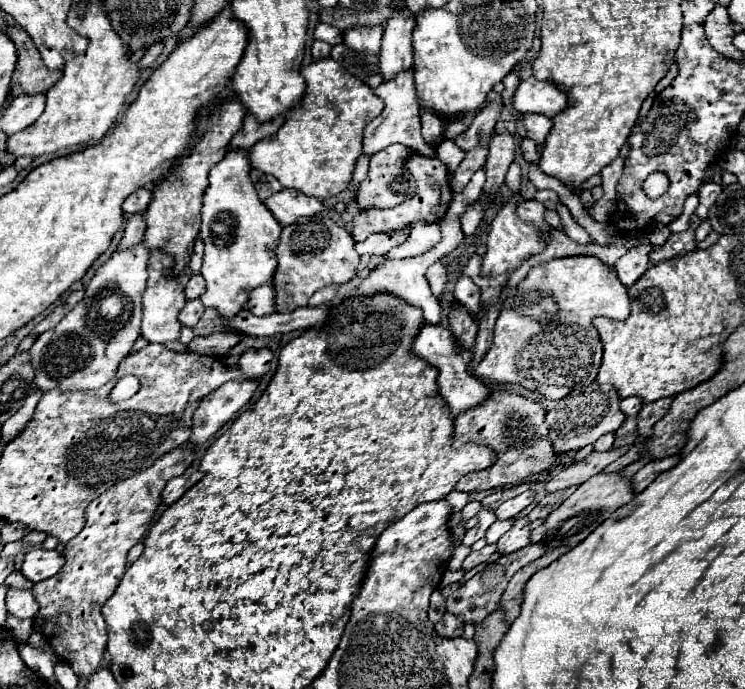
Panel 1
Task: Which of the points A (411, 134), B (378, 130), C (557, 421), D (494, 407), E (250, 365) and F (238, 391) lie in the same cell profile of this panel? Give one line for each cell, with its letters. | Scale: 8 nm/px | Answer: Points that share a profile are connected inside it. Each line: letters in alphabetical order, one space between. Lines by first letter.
A B
C
D
E
F

